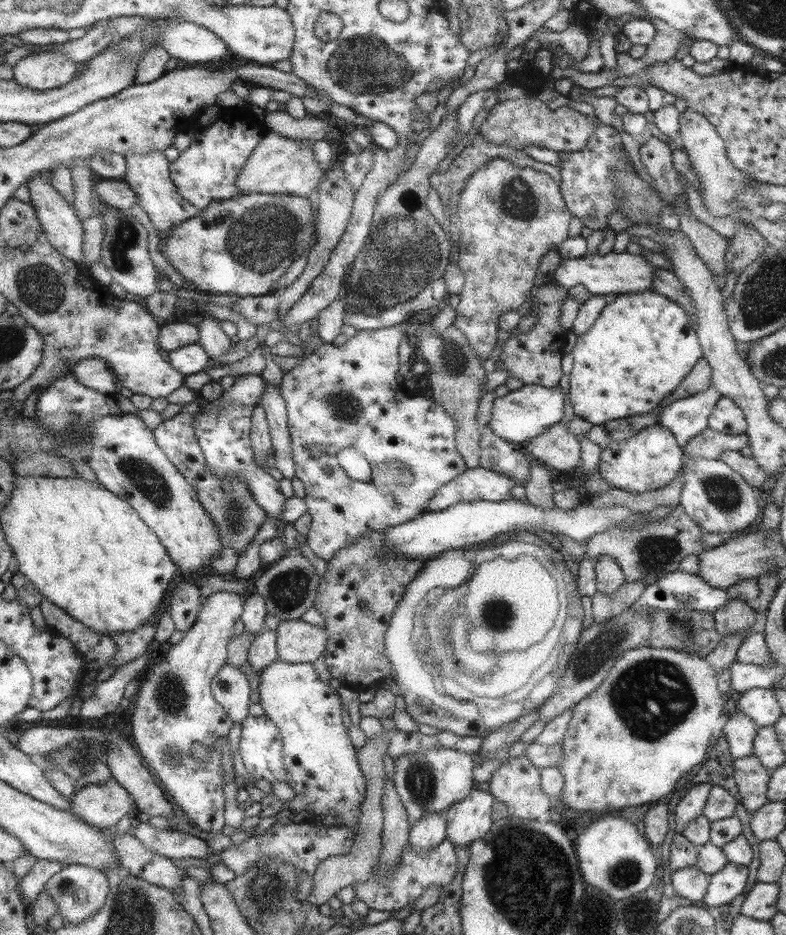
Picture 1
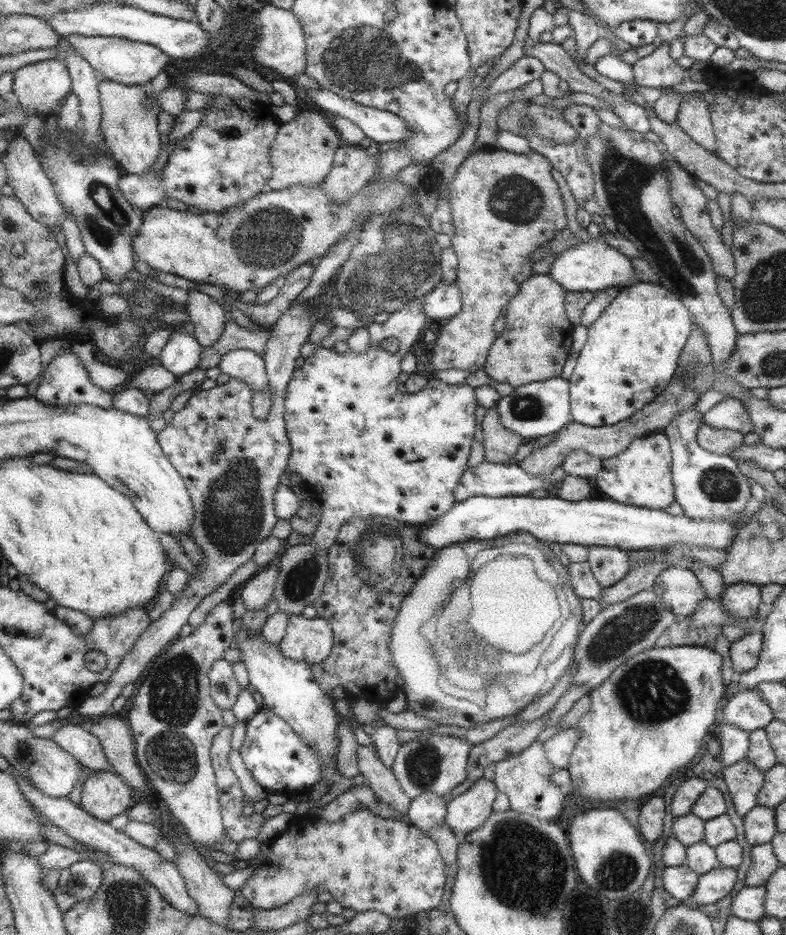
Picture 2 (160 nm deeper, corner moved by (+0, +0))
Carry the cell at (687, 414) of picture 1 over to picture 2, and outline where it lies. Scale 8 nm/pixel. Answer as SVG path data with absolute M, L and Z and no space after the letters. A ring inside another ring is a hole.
M688 408L683 412L678 412L672 418L669 426L661 430L661 433L668 438L671 444L672 455L672 485L675 487L675 500L682 508L684 515L692 519L714 519L737 516L743 512L745 502L750 500L747 480L741 478L741 484L735 482L739 476L739 466L731 458L722 454L713 454L702 448L696 442L696 431L704 424L702 415L695 409ZM715 470L725 470L726 476L721 475L721 482L709 484L711 478L707 478Z

